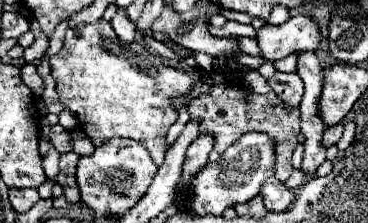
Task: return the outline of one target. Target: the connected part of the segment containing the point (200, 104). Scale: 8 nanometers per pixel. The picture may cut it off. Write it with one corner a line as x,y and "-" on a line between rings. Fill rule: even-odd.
229,82
213,86
211,92
195,98
189,104
191,118
203,118
201,132
211,132
215,136
215,150
221,154
227,146
239,140
247,132
265,132
275,142
275,178
285,182
293,172
291,156
297,146
297,134
301,132
301,112
299,108
287,108
275,92
255,94
245,86
233,86

